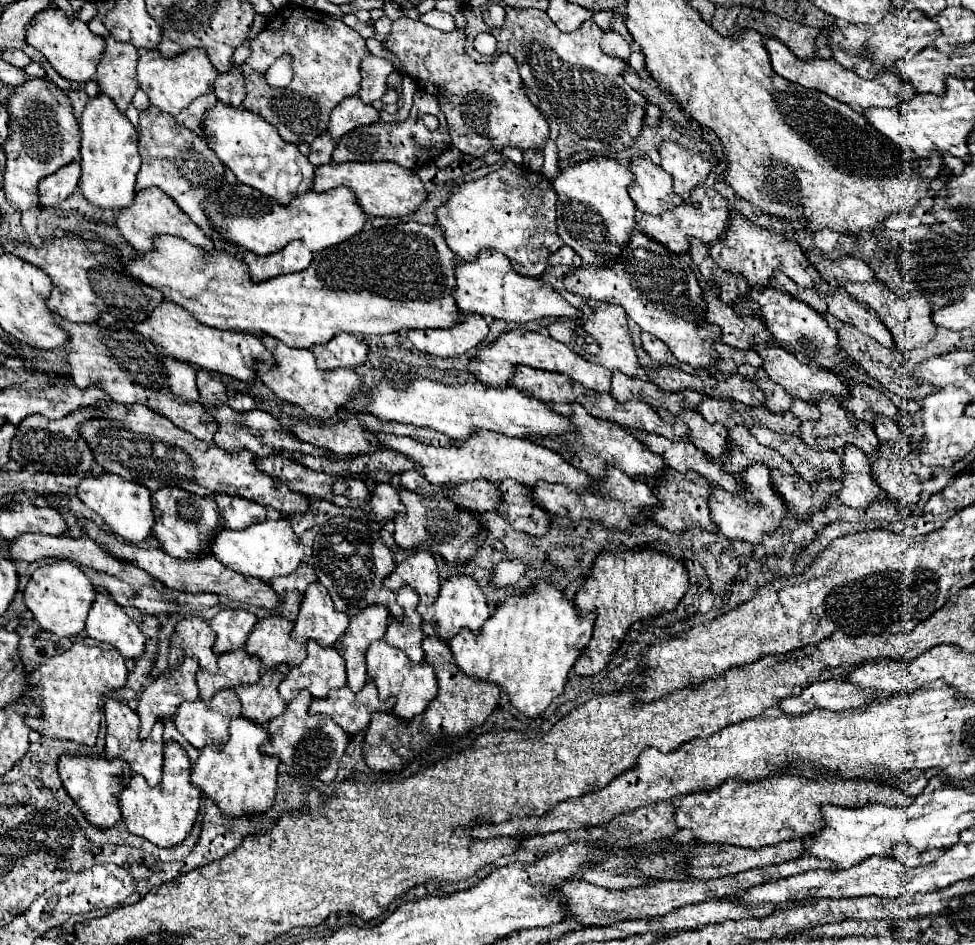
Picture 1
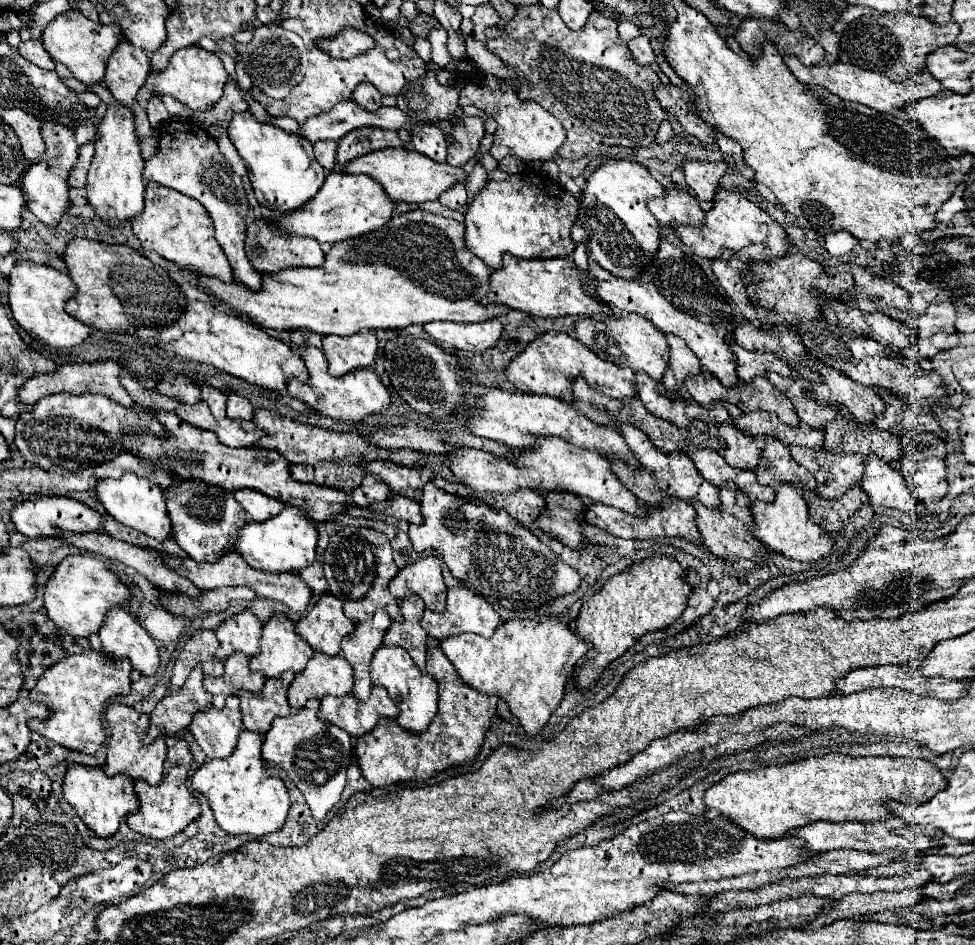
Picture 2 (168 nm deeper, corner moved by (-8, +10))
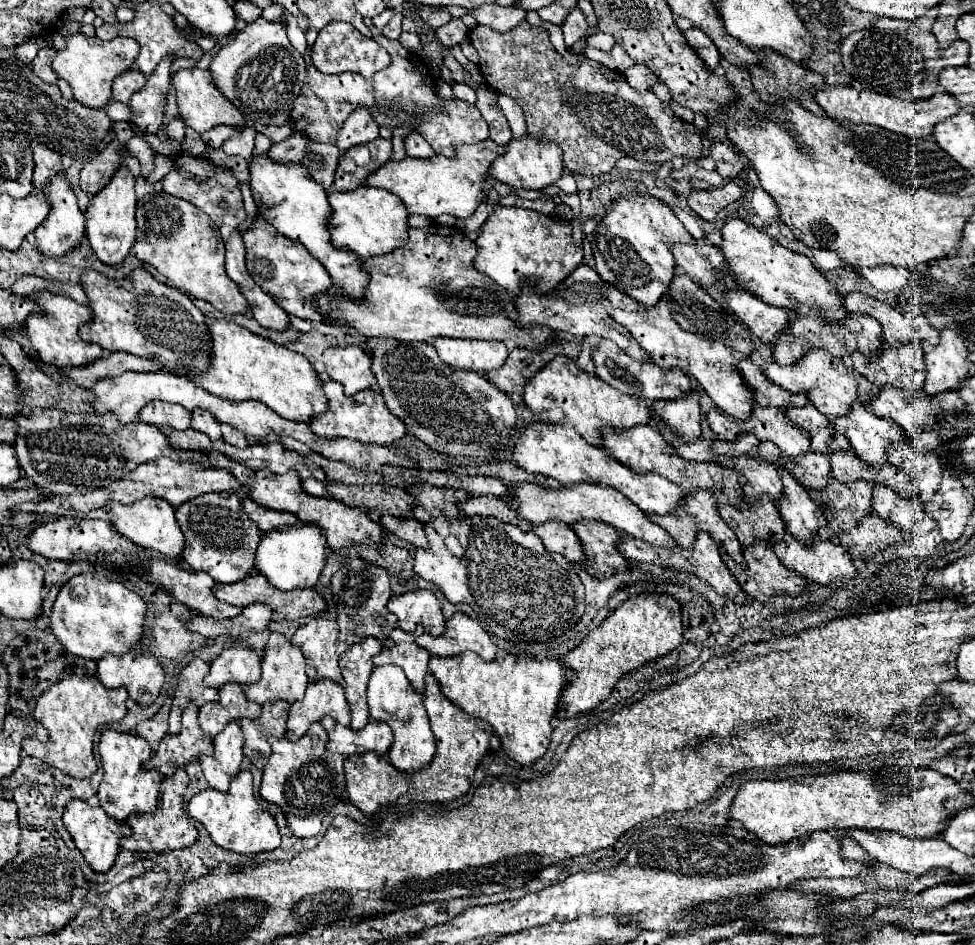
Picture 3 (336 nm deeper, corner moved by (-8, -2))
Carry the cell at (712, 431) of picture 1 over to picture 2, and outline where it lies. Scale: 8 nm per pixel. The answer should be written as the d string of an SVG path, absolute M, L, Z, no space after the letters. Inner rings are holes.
M731 424L719 426L719 436L727 444L727 448L723 450L723 458L727 460L727 464L735 468L745 468L745 470L753 470L757 466L763 450L763 438L753 440L753 436L739 432Z

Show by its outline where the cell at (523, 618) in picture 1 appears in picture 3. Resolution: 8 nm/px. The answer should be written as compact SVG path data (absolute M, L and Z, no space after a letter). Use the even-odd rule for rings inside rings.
M465 652L461 656L453 656L453 658L437 658L437 656L433 656L429 660L429 674L435 676L435 680L441 686L441 692L455 706L465 710L469 716L475 716L475 718L491 724L495 734L501 740L501 746L503 746L505 754L511 760L515 760L515 762L519 762L523 766L529 766L529 764L537 762L547 752L549 742L551 742L551 732L553 732L549 722L555 716L559 694L575 678L575 674L571 670L567 670L559 660L545 660L545 662L535 662L533 658L517 660L513 654L507 654L501 660L485 662L473 652Z

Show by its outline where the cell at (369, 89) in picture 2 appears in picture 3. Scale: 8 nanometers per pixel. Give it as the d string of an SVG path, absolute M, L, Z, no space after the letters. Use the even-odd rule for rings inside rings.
M357 108L349 120L345 120L341 132L337 134L337 142L335 146L345 152L353 146L359 146L359 144L365 144L365 142L371 142L379 136L379 126L373 122L371 114L365 110L365 108Z

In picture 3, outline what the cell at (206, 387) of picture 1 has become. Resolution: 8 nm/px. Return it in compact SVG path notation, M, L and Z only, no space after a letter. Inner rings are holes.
M201 408L193 410L193 418L191 418L191 426L189 428L207 434L211 440L219 440L221 438L219 422L213 420L213 416L207 410L201 410Z

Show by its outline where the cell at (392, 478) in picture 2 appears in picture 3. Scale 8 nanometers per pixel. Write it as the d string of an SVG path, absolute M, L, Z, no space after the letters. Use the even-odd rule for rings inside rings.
M417 486L417 488L407 488L417 500L415 508L415 518L423 524L429 524L429 520L435 514L441 514L445 518L461 518L461 510L457 506L457 500L453 502L453 490L445 488L435 488L435 486Z

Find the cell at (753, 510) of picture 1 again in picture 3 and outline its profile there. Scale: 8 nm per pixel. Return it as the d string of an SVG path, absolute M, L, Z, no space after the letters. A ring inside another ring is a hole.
M787 534L779 544L773 546L773 552L777 554L777 558L781 560L783 566L795 570L797 574L801 574L805 580L827 586L839 578L853 578L857 574L857 568L849 556L849 552L845 552L845 548L841 548L839 544L833 542L821 542L815 540L815 544L801 544L799 540L795 540L791 534Z

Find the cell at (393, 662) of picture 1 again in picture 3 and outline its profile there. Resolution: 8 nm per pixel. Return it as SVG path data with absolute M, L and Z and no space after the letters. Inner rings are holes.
M389 664L375 668L367 684L367 704L369 716L375 722L385 722L393 730L393 744L389 750L389 762L401 772L415 772L425 766L435 756L435 738L429 728L429 718L423 706L423 694L417 694L401 668Z

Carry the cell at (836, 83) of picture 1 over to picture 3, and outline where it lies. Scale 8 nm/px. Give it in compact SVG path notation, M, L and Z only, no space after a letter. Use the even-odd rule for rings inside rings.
M835 86L835 88L827 88L823 92L817 92L815 100L827 112L829 118L835 118L839 122L873 124L873 126L879 126L879 128L885 128L885 130L891 130L897 134L905 134L905 136L915 138L915 140L931 136L935 124L943 122L949 116L955 116L959 112L957 100L953 100L953 96L949 96L947 92L939 92L929 100L909 102L909 100L877 94L871 90L859 90L857 92L851 86Z

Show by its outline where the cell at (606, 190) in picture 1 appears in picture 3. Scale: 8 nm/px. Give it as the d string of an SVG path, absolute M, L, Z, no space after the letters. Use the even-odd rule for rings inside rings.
M621 196L613 202L611 210L595 230L595 240L591 242L595 270L603 280L615 284L637 302L653 306L663 298L673 276L677 274L677 262L671 254L673 242L693 244L693 236L685 230L669 206L651 196Z

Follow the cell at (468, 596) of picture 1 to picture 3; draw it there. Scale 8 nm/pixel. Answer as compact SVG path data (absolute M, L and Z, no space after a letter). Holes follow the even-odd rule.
M455 614L451 620L447 620L443 636L433 638L423 634L415 642L431 656L459 656L461 652L471 650L483 660L491 662L497 652L497 646L491 642L489 634L465 614Z

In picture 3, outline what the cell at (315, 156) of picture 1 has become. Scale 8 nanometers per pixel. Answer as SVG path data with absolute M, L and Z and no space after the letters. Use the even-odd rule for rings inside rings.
M311 140L307 146L305 160L301 164L309 170L311 178L317 184L321 184L325 190L329 190L333 184L339 156L341 156L341 152L335 144L319 144L319 142Z

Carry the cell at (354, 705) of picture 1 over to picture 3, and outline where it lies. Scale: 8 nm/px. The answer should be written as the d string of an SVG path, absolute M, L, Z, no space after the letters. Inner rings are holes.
M325 716L321 720L321 726L329 736L329 742L325 744L325 748L341 756L357 756L365 752L375 752L379 756L385 756L393 742L391 728L383 722L369 722L363 730L353 732L351 728L335 724L335 720Z

